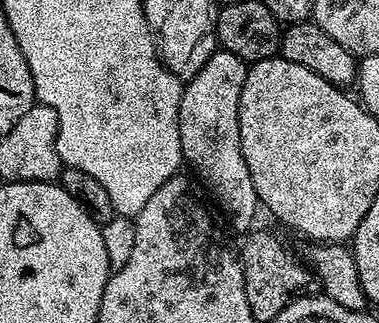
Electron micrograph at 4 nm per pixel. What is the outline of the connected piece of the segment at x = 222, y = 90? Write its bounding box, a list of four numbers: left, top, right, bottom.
[179,50,259,229]

